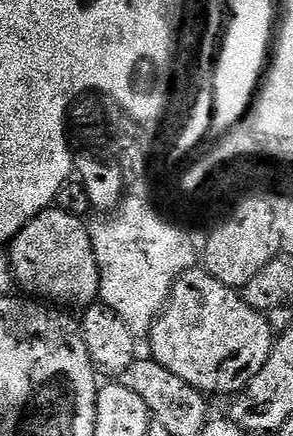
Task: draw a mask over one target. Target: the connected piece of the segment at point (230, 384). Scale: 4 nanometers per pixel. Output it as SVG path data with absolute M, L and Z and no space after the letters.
M192 270L177 278L162 316L151 328L149 356L199 393L238 394L271 353L273 335L267 320L264 313L250 308L236 289L226 288L206 270Z

